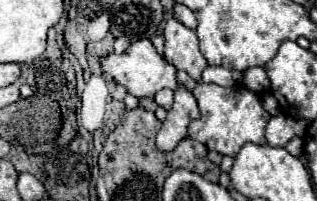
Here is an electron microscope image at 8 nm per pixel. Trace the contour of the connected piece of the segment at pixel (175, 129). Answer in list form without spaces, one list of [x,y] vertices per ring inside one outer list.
[[[179,85],[175,89],[175,101],[169,109],[167,119],[163,121],[161,131],[157,133],[157,147],[161,151],[171,151],[175,145],[187,137],[187,125],[199,117],[199,107],[193,93]]]

